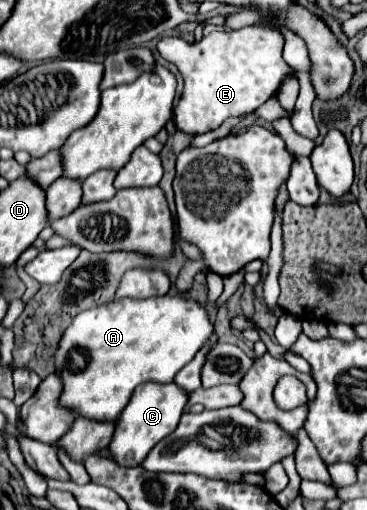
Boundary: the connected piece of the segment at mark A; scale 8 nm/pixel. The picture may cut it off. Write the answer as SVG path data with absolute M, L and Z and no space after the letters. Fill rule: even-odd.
M164 295L150 299L114 299L104 303L102 307L94 307L82 311L74 317L70 327L64 331L58 349L54 353L54 365L66 365L66 371L58 371L62 381L60 407L72 409L76 417L96 419L96 421L114 421L120 411L126 407L132 391L140 383L172 383L174 375L192 361L196 351L210 339L214 333L214 325L208 321L206 309L192 299L182 295ZM176 321L186 329L168 329L168 325L176 325Z

